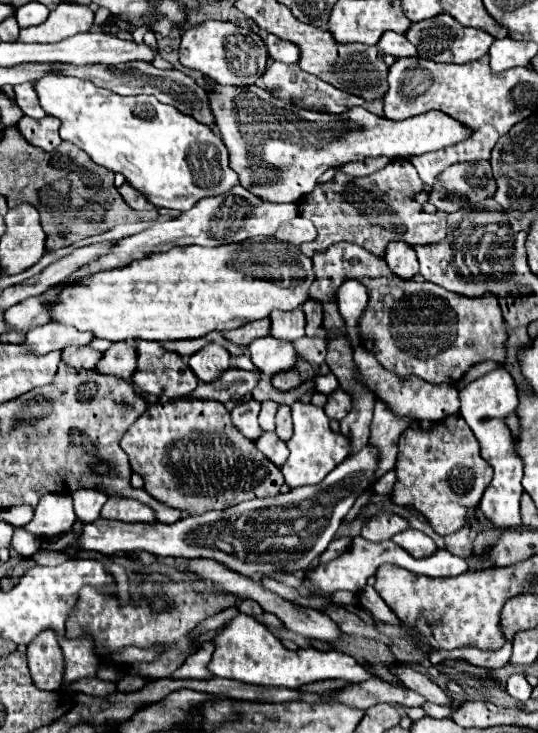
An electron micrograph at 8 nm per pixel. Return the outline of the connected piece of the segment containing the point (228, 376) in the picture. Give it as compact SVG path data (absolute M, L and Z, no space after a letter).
M230 368L226 370L226 374L222 374L222 378L218 378L218 382L212 382L210 386L198 384L194 394L190 396L192 398L210 398L210 400L218 400L226 404L230 400L240 400L242 394L246 394L246 390L254 388L254 382L258 382L258 378L260 378L258 372Z

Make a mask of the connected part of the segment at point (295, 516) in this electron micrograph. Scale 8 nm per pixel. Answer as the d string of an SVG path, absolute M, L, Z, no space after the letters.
M366 446L358 454L348 456L346 462L336 466L320 484L314 486L300 486L272 498L240 502L238 506L230 506L218 512L206 512L202 516L186 516L174 526L162 526L158 522L126 524L118 520L98 518L86 524L80 534L66 532L52 540L42 540L40 548L64 552L70 546L76 546L80 550L100 552L104 556L114 556L118 552L130 550L146 550L156 556L212 558L250 578L256 578L256 574L262 576L272 572L306 572L334 540L342 518L372 482L376 464L376 450L372 446Z

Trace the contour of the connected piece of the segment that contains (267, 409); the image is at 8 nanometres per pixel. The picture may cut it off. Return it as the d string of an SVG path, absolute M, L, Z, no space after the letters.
M264 402L262 404L262 410L260 410L260 426L262 426L262 430L266 430L266 432L274 430L276 410L278 410L278 406L274 402Z

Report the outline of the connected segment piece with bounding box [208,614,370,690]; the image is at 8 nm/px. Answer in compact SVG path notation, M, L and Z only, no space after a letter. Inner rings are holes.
M242 614L242 620L232 620L228 628L216 638L216 650L208 665L213 675L232 678L244 684L258 686L284 686L284 688L300 688L310 682L342 678L350 682L362 682L370 678L370 672L364 670L352 656L338 650L321 651L312 647L299 650L288 650L282 642L256 618Z

